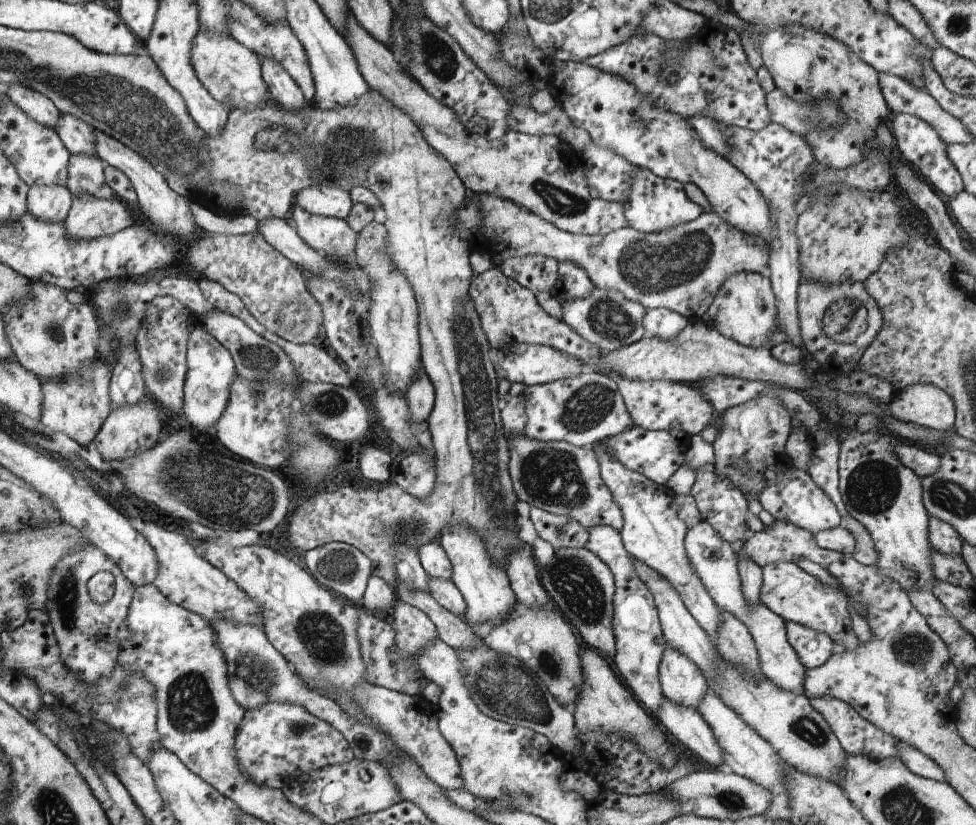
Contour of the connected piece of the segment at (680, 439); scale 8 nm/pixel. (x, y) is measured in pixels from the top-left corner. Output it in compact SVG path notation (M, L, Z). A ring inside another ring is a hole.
M634 424L628 430L605 440L614 458L618 459L626 468L642 473L651 481L666 487L674 472L685 462L686 451L692 442L691 436L678 429L667 431L649 431Z

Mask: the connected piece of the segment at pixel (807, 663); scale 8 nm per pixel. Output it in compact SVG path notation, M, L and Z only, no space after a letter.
M785 621L790 646L807 669L822 666L832 655L834 641L826 633L809 626Z

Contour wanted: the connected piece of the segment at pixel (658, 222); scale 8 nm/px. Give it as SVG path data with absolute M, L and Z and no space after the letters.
M639 167L629 183L629 195L623 200L625 217L628 226L641 233L657 233L697 219L705 212L688 195L681 182L656 176L650 169Z

